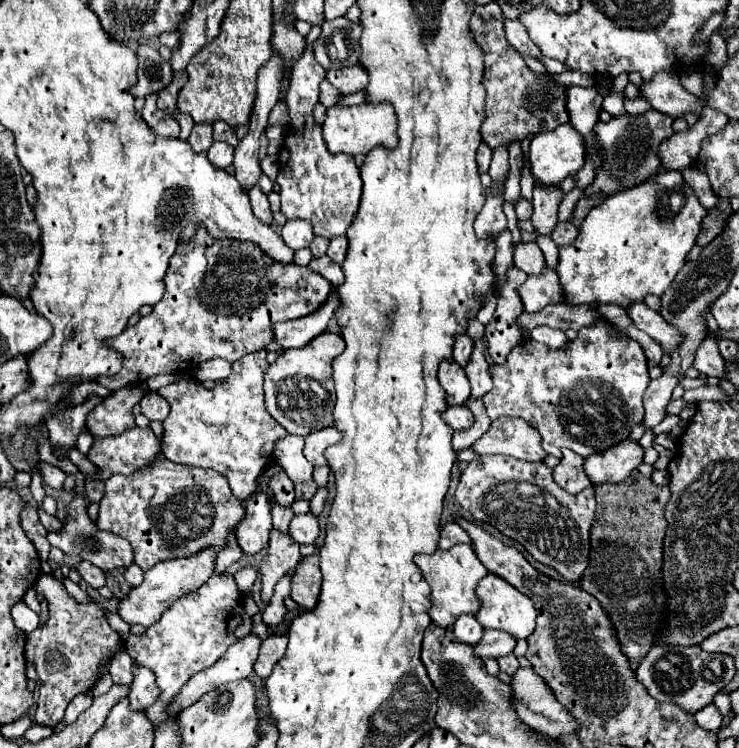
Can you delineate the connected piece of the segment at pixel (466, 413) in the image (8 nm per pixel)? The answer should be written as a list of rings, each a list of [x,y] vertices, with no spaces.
[[[460,405],[460,407],[448,407],[444,411],[444,421],[454,429],[454,431],[460,431],[460,429],[470,429],[474,425],[474,415],[470,413],[470,409],[466,405]]]

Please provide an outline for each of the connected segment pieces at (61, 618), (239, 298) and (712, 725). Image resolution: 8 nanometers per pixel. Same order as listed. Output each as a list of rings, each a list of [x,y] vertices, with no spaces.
[[[40,575],[34,589],[46,597],[50,609],[48,621],[26,637],[26,661],[40,677],[40,695],[36,701],[34,719],[38,725],[56,727],[62,721],[68,703],[76,695],[90,691],[100,679],[98,667],[102,659],[110,661],[118,651],[124,649],[124,641],[120,633],[108,625],[102,603],[78,603],[52,575]]]
[[[202,223],[196,225],[196,233],[190,241],[180,243],[166,275],[166,293],[158,305],[154,305],[152,313],[142,317],[134,327],[126,327],[118,337],[108,339],[106,345],[118,351],[124,357],[122,369],[118,375],[98,377],[96,383],[102,387],[116,391],[126,387],[128,383],[144,383],[146,379],[160,373],[184,373],[186,367],[200,365],[208,359],[222,357],[230,363],[240,357],[266,349],[272,341],[272,325],[276,321],[300,319],[314,313],[320,305],[326,303],[332,293],[332,283],[322,279],[318,273],[308,267],[300,267],[296,263],[290,265],[274,265],[264,253],[250,245],[250,241],[222,241],[208,235]]]
[[[708,705],[706,709],[700,709],[696,715],[696,723],[706,729],[706,731],[718,731],[720,723],[722,723],[722,715],[716,709],[716,705]]]

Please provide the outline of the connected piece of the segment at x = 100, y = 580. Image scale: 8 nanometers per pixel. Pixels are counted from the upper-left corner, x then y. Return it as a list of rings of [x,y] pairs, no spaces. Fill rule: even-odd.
[[[82,561],[82,563],[78,565],[78,571],[80,571],[82,579],[84,579],[90,587],[100,589],[100,587],[104,587],[104,585],[106,585],[106,573],[102,573],[98,567],[90,565],[88,561]]]

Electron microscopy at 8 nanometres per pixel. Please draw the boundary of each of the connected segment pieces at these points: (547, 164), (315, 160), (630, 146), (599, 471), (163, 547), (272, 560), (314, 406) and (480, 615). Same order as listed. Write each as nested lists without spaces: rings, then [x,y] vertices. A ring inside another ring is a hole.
[[[566,123],[554,131],[538,133],[530,143],[532,175],[538,183],[558,185],[584,167],[584,137]]]
[[[314,25],[306,37],[308,47],[304,57],[292,69],[290,89],[286,95],[290,125],[286,129],[284,147],[280,151],[280,173],[276,181],[280,187],[282,213],[286,215],[286,219],[310,221],[314,235],[334,239],[346,233],[358,211],[360,205],[358,201],[362,195],[362,179],[350,155],[332,155],[326,149],[326,143],[322,139],[322,129],[312,119],[312,109],[318,103],[318,85],[326,77],[326,71],[314,61],[314,55],[310,53],[310,45],[318,37],[320,37],[320,25]]]
[[[656,109],[638,113],[638,115],[624,113],[624,115],[612,117],[606,123],[598,121],[592,129],[592,135],[596,139],[592,149],[600,149],[602,159],[596,169],[594,183],[584,189],[584,197],[592,197],[596,193],[614,195],[618,191],[636,187],[636,185],[648,181],[650,177],[654,177],[662,169],[662,161],[658,157],[658,147],[662,145],[662,141],[666,141],[674,133],[672,123],[674,123],[672,117],[668,117]]]
[[[626,439],[622,441],[622,445],[614,445],[614,449],[586,457],[584,471],[594,485],[618,483],[630,475],[630,469],[638,469],[642,459],[644,449],[640,447],[640,443]]]
[[[160,459],[156,465],[142,467],[130,477],[110,477],[104,485],[96,525],[102,531],[128,539],[136,553],[136,565],[148,571],[160,561],[190,557],[204,547],[220,551],[226,545],[228,531],[236,527],[242,517],[242,501],[232,495],[228,481],[218,471]],[[144,479],[154,489],[154,495],[148,499],[144,497]]]
[[[278,529],[270,531],[268,555],[262,561],[260,575],[262,575],[262,601],[270,601],[274,585],[286,571],[294,569],[300,561],[300,545],[288,535]]]
[[[320,333],[302,349],[288,349],[278,357],[264,375],[266,411],[292,435],[310,435],[314,431],[334,425],[334,383],[332,383],[332,361],[344,349],[344,341],[334,333]]]
[[[488,573],[484,579],[480,579],[476,587],[476,595],[480,601],[476,619],[484,629],[500,629],[500,631],[514,635],[516,639],[526,639],[534,631],[534,625],[536,625],[534,603],[526,595],[522,595],[514,585],[504,581],[502,577]]]

